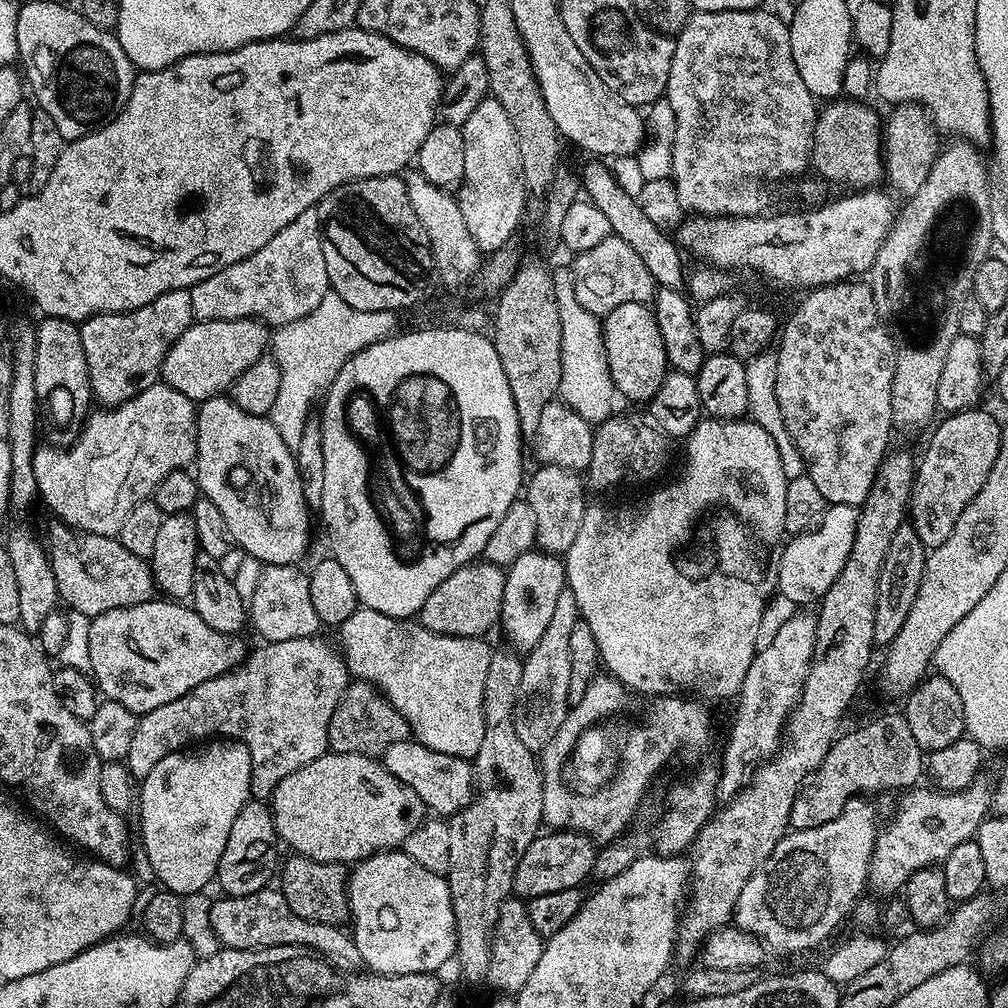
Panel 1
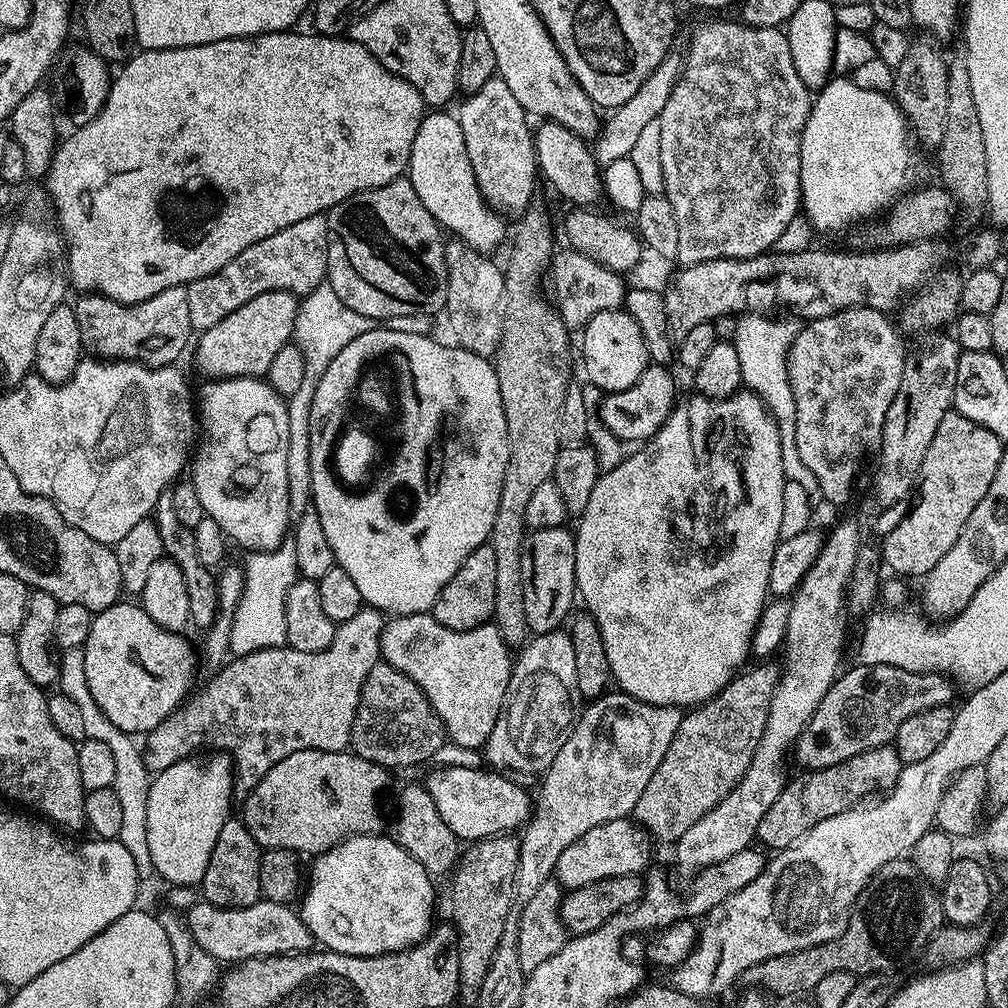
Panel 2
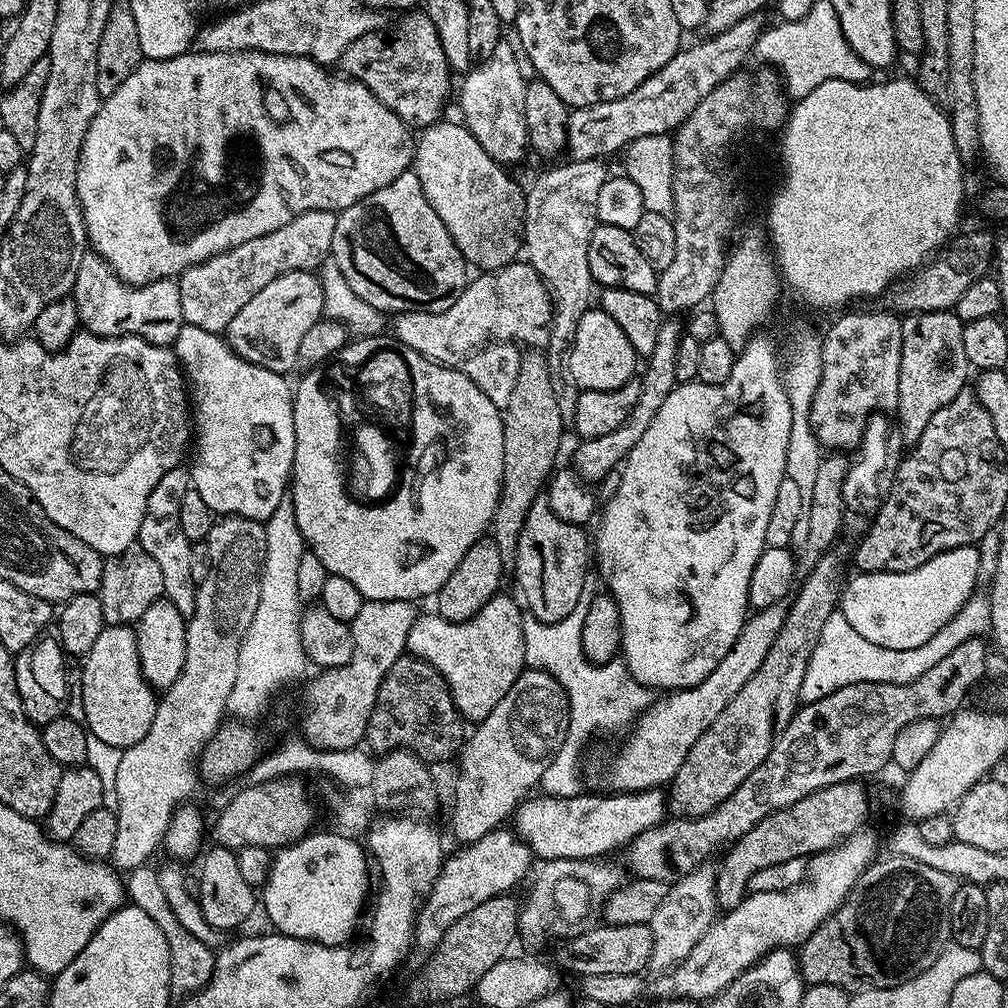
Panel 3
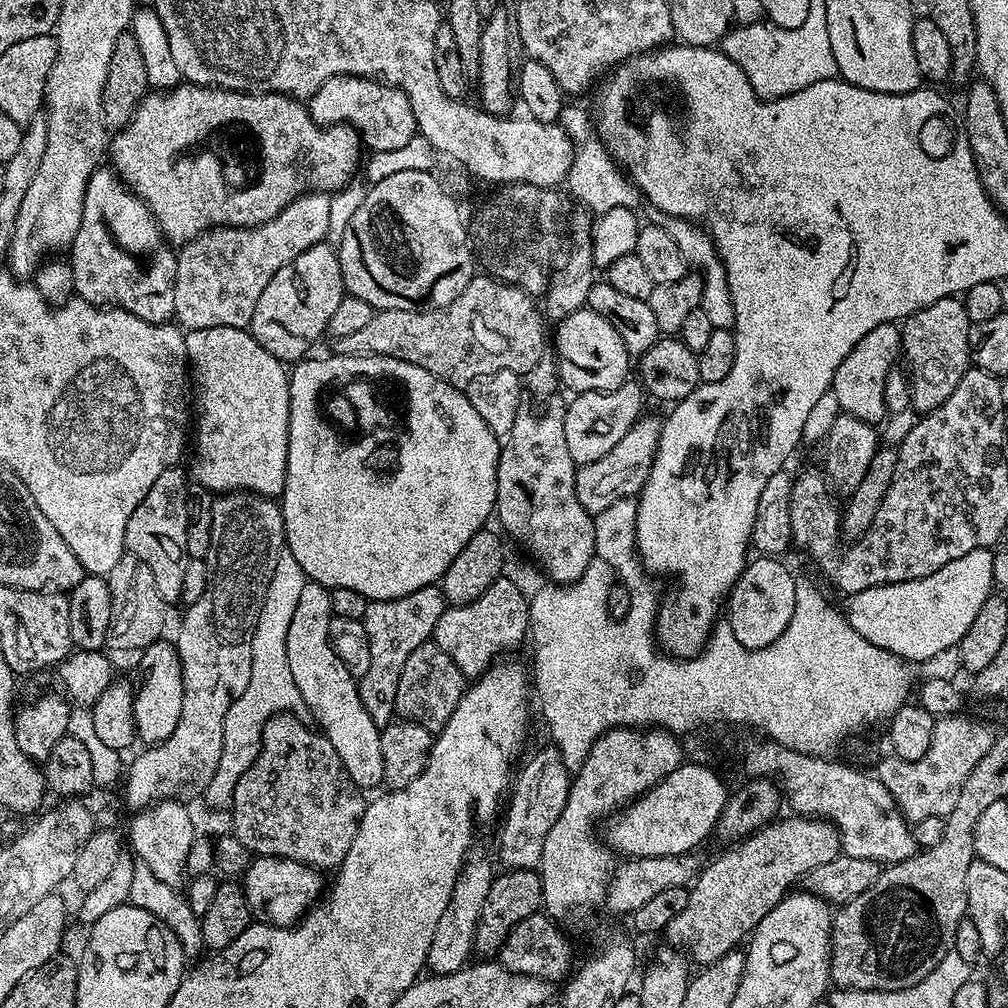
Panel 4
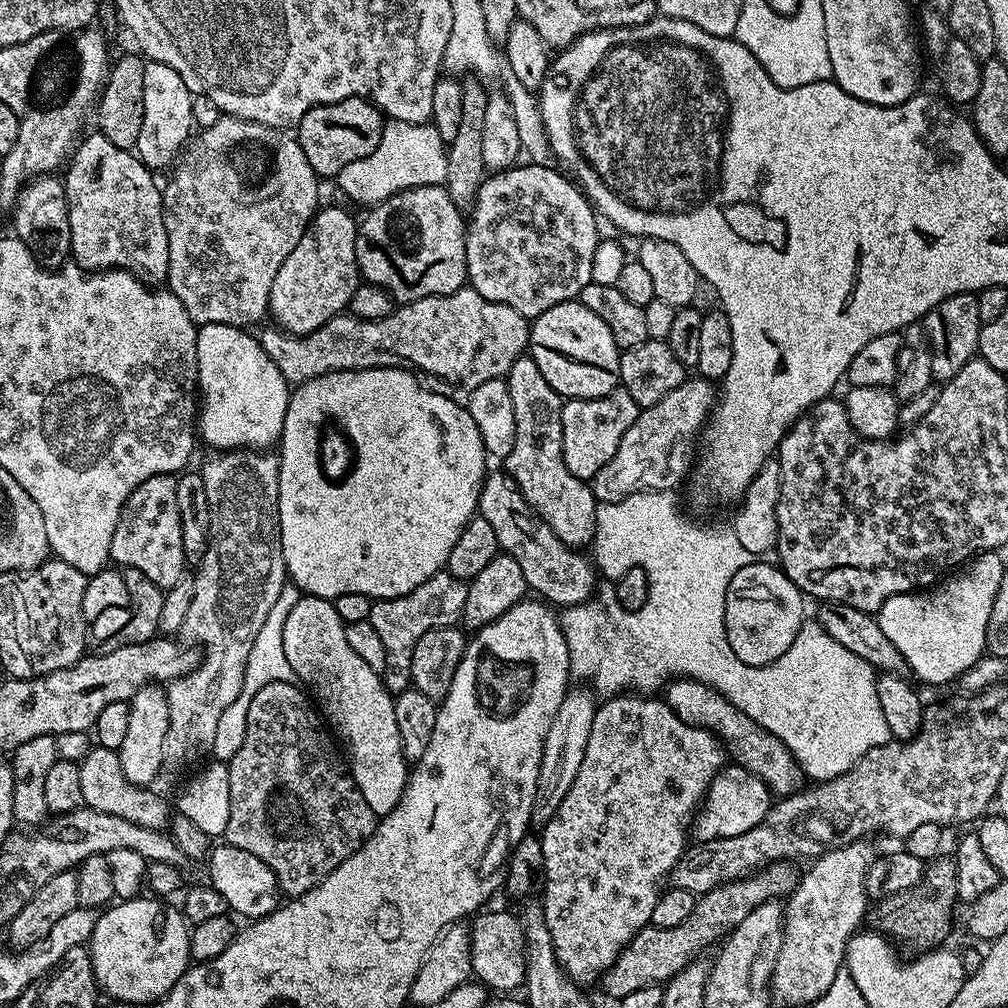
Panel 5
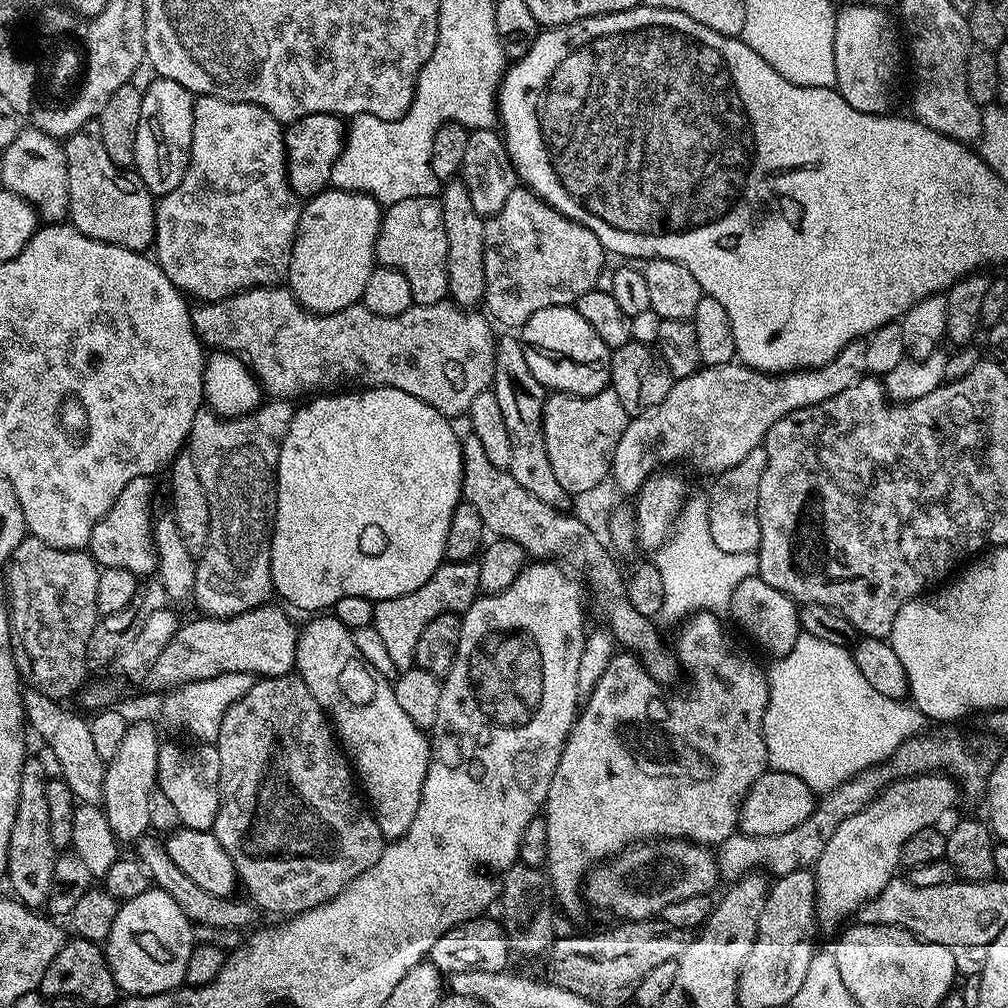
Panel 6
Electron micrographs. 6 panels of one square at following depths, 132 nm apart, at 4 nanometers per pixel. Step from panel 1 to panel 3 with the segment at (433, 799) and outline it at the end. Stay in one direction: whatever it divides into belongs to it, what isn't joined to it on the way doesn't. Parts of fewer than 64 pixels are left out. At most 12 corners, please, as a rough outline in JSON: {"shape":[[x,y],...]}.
{"shape":[[661,789],[532,794],[514,831],[541,861],[623,849],[666,819]]}

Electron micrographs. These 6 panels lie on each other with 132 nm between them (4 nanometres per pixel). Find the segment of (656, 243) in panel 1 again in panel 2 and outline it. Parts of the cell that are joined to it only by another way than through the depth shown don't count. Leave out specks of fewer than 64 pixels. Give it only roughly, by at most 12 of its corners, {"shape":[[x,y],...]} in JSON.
{"shape":[[553,120],[534,128],[539,175],[572,206],[605,195],[585,137]]}

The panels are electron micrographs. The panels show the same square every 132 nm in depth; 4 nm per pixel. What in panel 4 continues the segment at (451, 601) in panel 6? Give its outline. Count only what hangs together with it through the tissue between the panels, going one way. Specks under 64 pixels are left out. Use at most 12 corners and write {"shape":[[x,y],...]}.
{"shape":[[436,584],[366,606],[370,670],[359,677],[378,725],[396,716],[406,658],[432,639]]}

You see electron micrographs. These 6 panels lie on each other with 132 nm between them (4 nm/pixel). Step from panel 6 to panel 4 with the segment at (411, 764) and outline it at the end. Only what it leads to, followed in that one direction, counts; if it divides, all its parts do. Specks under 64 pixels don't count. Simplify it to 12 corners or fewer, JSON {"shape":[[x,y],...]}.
{"shape":[[302,586],[286,662],[307,715],[362,790],[381,725],[328,641],[332,594]]}

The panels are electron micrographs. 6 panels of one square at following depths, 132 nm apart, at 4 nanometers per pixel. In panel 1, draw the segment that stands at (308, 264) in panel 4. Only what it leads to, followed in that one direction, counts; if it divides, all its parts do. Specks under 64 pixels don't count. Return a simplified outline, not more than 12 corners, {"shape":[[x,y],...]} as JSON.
{"shape":[[263,320],[193,322],[163,383],[193,402],[227,393],[270,348]]}

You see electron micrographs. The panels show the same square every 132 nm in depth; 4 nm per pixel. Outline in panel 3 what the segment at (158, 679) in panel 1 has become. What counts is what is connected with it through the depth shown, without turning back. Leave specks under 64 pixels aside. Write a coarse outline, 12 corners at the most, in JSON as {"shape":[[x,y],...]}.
{"shape":[[107,625],[83,656],[83,723],[121,750],[142,742],[158,696],[135,631]]}

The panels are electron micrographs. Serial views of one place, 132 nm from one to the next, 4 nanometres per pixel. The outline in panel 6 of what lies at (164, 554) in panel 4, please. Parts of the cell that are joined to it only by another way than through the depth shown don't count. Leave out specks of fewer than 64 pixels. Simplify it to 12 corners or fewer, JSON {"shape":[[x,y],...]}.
{"shape":[[152,476],[126,482],[94,526],[101,569],[156,572]]}

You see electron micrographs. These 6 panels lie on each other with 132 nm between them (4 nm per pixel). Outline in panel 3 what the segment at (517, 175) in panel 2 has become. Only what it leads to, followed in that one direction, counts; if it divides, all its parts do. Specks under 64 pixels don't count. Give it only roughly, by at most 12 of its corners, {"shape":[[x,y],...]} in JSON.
{"shape":[[508,42],[458,84],[464,127],[494,162],[530,152],[526,76]]}

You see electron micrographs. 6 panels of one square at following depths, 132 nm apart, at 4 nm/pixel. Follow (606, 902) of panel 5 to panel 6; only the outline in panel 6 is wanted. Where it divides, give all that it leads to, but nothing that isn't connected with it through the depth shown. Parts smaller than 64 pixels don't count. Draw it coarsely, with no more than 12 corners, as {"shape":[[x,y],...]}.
{"shape":[[715,612],[671,696],[624,650],[542,805],[555,903],[653,838],[719,846],[769,767],[768,677]]}

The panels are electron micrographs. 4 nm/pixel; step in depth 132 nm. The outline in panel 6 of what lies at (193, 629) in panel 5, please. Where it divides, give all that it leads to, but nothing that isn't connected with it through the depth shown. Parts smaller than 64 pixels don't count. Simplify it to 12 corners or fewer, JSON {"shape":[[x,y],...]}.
{"shape":[[293,405],[196,413],[210,502],[192,596],[204,616],[269,603],[276,467]]}

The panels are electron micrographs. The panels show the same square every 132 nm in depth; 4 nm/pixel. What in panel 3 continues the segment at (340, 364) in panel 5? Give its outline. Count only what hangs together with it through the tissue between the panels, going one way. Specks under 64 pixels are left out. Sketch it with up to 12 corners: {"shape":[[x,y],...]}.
{"shape":[[532,265],[469,279],[450,310],[399,313],[395,339],[445,366],[543,349],[552,296]]}

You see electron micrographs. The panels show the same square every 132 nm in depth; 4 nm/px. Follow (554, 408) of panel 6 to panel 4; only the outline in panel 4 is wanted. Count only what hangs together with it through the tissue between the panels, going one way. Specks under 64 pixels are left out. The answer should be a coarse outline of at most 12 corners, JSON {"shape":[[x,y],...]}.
{"shape":[[639,383],[567,401],[579,466],[610,454],[645,411]]}

